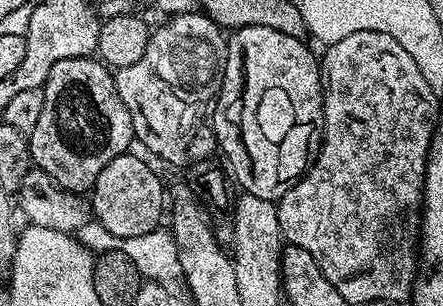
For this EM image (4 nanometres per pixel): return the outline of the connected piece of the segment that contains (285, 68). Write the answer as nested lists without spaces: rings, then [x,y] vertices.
[[[264,25],[239,27],[226,40],[212,126],[218,138],[217,150],[226,158],[228,171],[230,166],[229,174],[232,179],[234,174],[235,181],[247,195],[281,199],[305,175],[322,148],[322,68],[319,56],[313,55],[304,44],[302,39],[288,37],[288,33],[276,33],[276,29]]]

